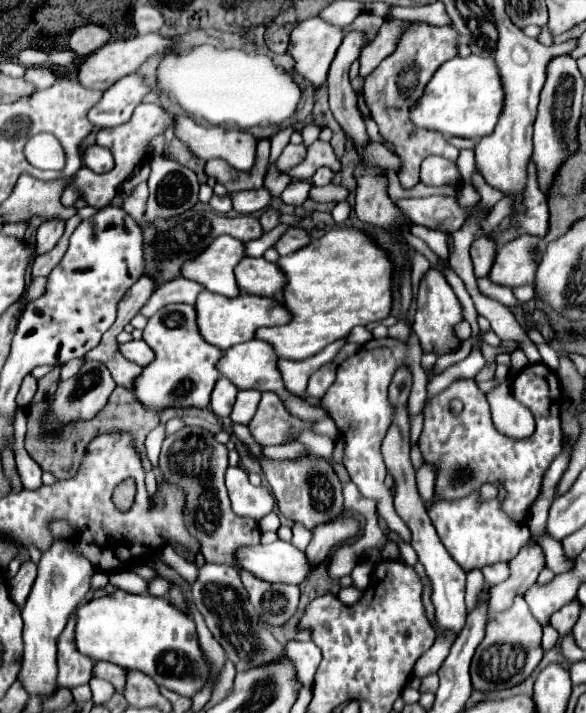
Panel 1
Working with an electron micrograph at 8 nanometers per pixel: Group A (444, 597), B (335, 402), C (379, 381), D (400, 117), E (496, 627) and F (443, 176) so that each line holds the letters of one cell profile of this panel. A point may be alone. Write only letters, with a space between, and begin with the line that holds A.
A
B C
D
E
F

